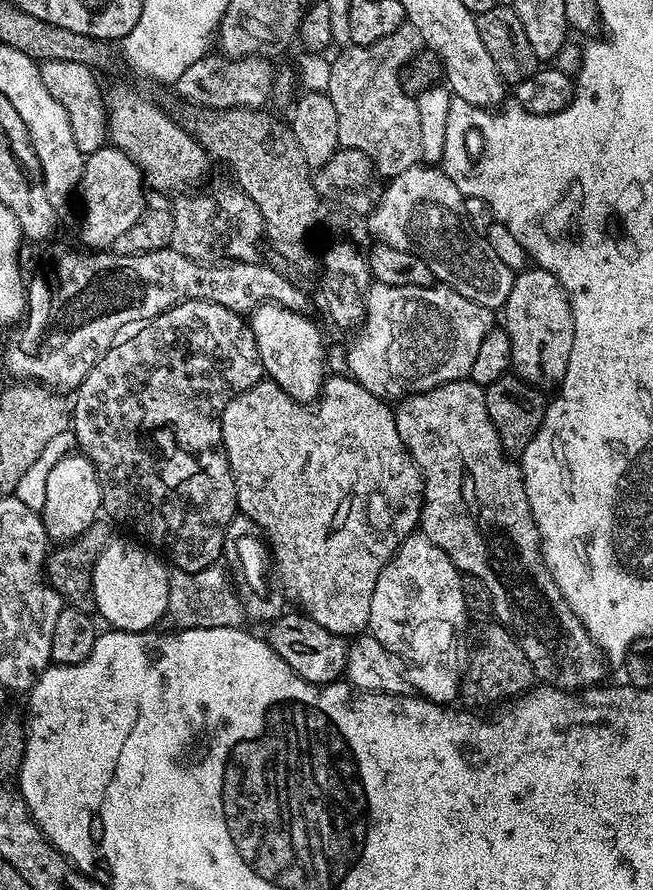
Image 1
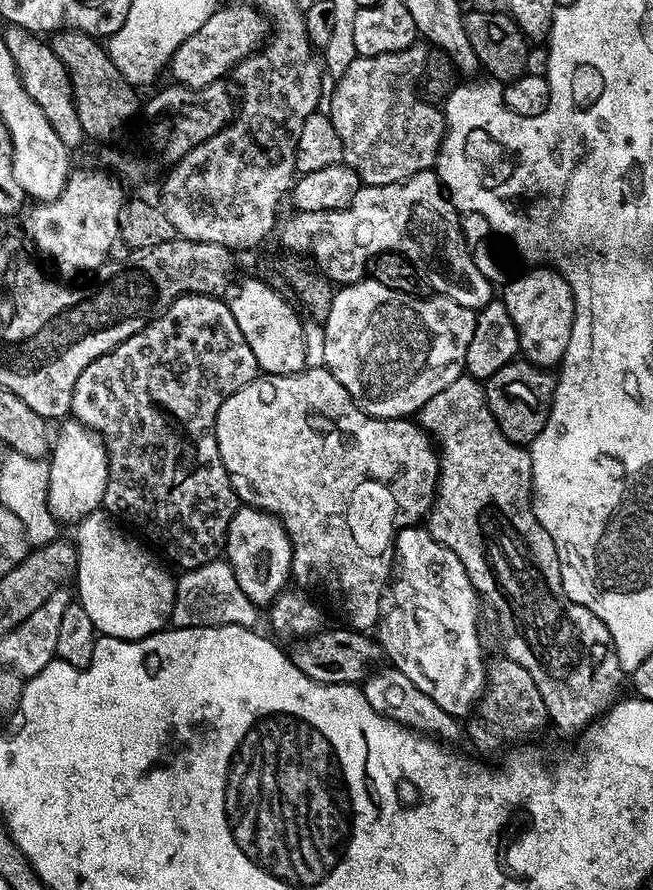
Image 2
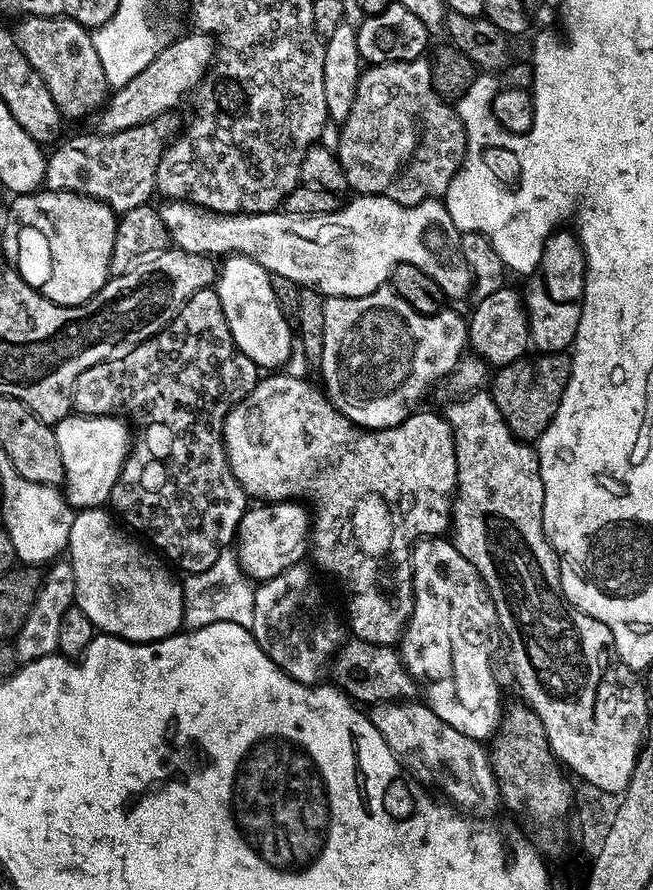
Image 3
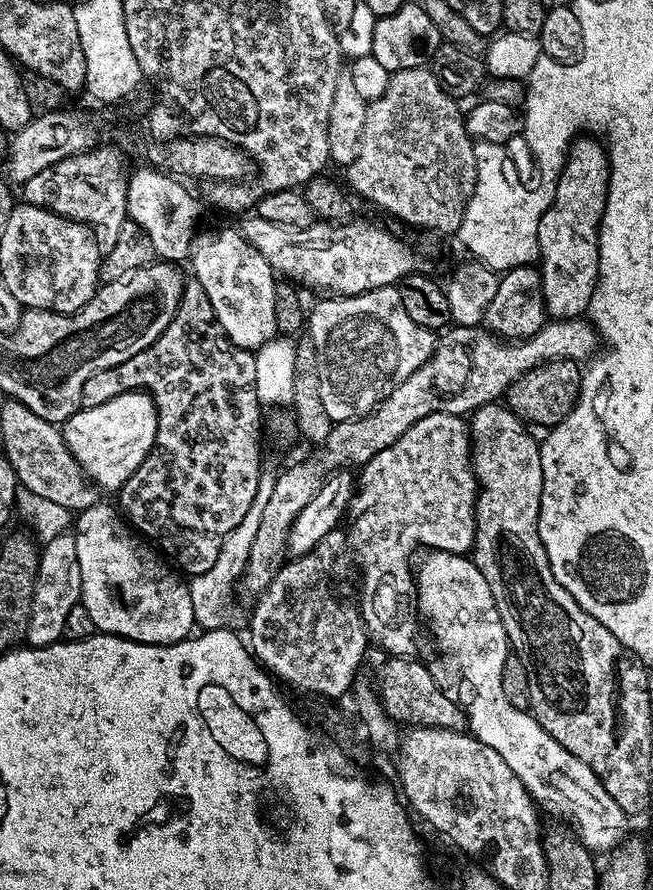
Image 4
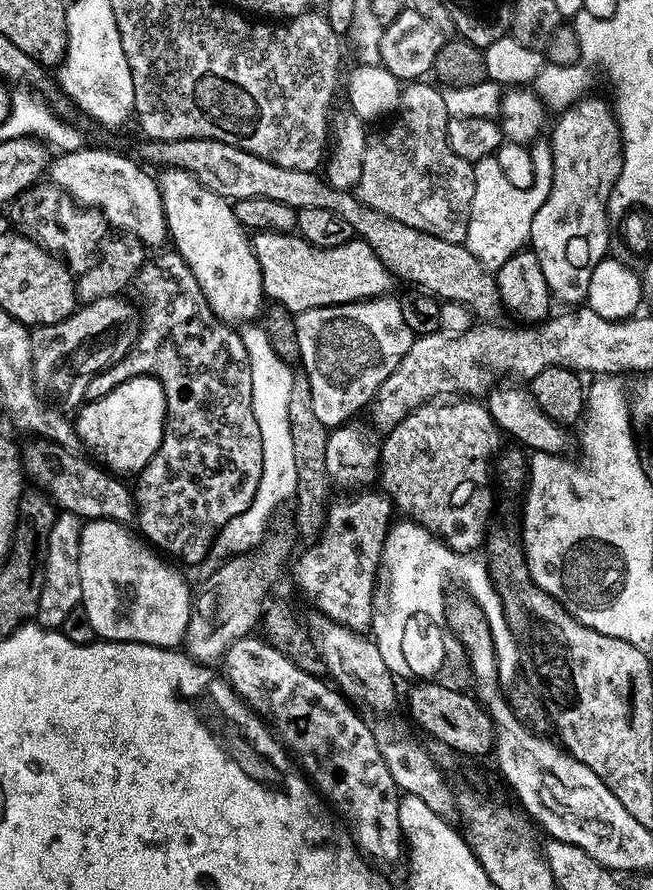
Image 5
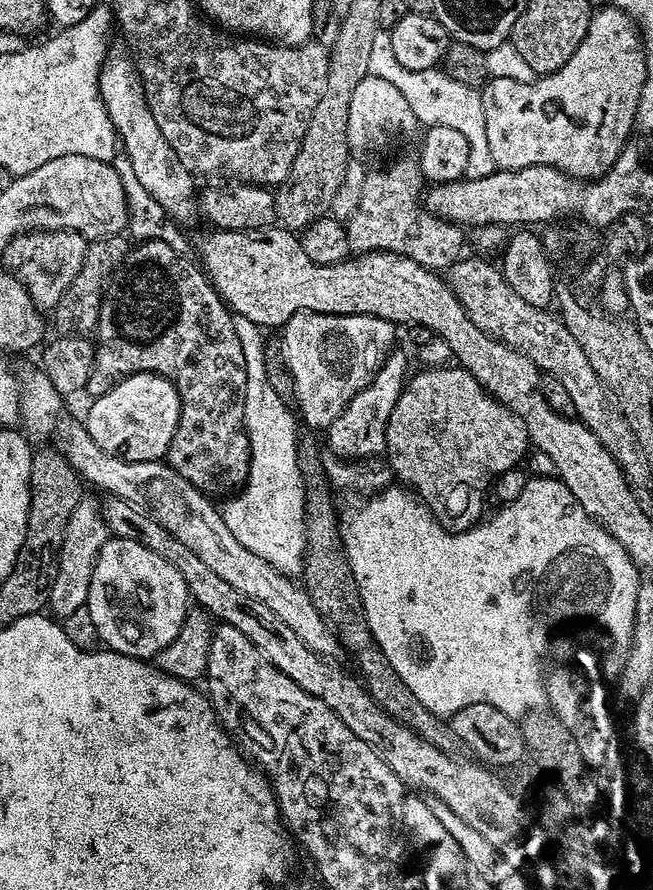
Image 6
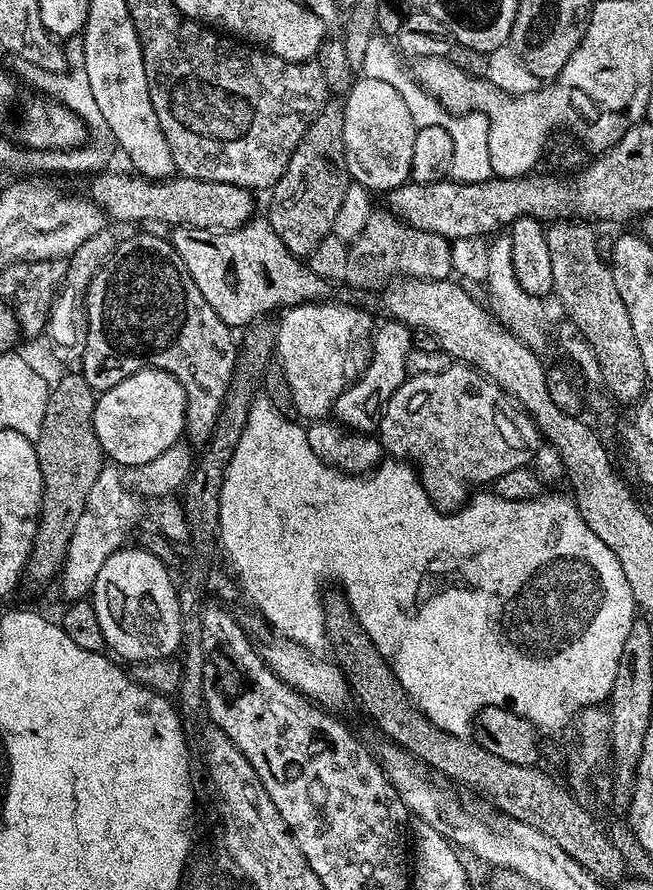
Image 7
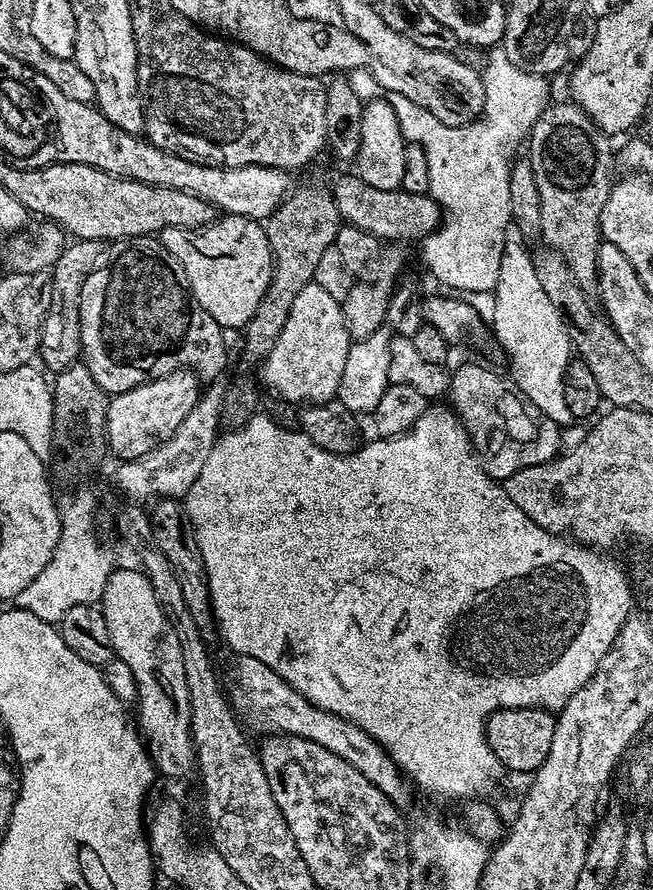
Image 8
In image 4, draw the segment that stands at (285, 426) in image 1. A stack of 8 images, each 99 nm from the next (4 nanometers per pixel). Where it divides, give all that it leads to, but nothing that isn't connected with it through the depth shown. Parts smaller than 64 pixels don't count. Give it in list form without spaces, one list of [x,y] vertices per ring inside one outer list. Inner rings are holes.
[[[431,412],[428,416],[423,416],[418,422],[414,422],[414,426],[410,426],[406,430],[406,434],[402,434],[402,438],[398,438],[390,446],[386,446],[386,450],[382,450],[378,454],[374,454],[374,458],[370,458],[370,462],[366,462],[359,469],[358,483],[355,485],[355,495],[347,508],[346,513],[346,535],[350,545],[351,555],[354,557],[355,567],[360,568],[360,584],[358,582],[358,605],[360,609],[361,620],[367,632],[367,639],[377,644],[382,651],[388,652],[389,657],[407,656],[411,657],[412,652],[416,648],[416,620],[418,624],[418,608],[414,603],[414,560],[412,564],[412,551],[419,544],[425,544],[425,549],[435,550],[437,552],[449,552],[450,554],[458,554],[463,556],[471,553],[472,543],[476,537],[476,476],[472,473],[472,446],[468,434],[468,425],[459,416],[451,416],[445,412]]]

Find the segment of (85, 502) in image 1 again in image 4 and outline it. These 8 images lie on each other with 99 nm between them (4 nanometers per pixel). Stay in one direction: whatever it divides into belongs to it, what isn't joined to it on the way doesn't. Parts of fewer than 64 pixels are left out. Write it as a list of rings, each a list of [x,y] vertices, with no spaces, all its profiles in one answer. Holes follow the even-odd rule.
[[[123,392],[102,406],[81,407],[71,413],[62,425],[64,441],[74,454],[78,466],[82,466],[85,476],[96,485],[112,494],[120,488],[142,466],[146,454],[154,446],[156,437],[156,403],[147,392]]]

